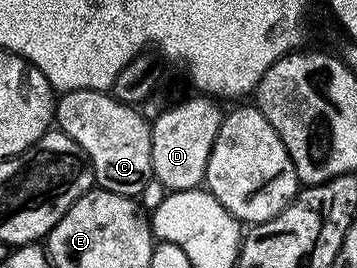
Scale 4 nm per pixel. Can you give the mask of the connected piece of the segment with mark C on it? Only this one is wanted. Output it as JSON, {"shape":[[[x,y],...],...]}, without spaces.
{"shape":[[[77,90],[62,93],[55,102],[53,118],[58,129],[73,138],[88,158],[94,170],[96,185],[119,195],[138,197],[153,178],[152,136],[148,119],[132,105],[120,102],[106,91]]]}

